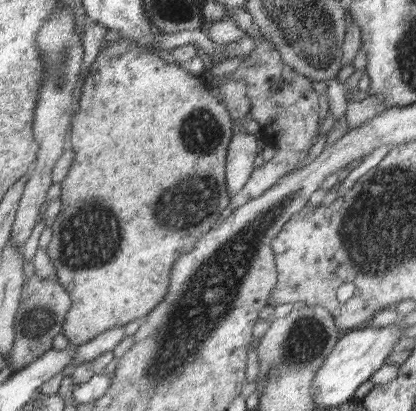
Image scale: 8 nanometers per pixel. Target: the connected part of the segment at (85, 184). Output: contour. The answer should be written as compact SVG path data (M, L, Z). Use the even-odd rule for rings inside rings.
M126 40L110 44L101 49L89 68L88 75L82 84L82 94L78 104L78 112L71 120L74 132L70 134L72 136L70 142L76 154L74 154L68 176L61 182L61 210L51 227L54 232L47 248L47 256L54 264L56 276L72 299L72 304L62 324L62 334L73 347L85 344L86 341L110 328L123 327L137 318L145 317L154 310L156 305L162 302L170 286L172 264L182 254L194 248L196 240L212 228L220 212L224 211L231 201L230 192L226 188L225 164L228 144L232 140L232 118L226 106L210 93L210 88L204 83L203 77L192 75L186 66L181 66L170 58L158 56L152 49L141 47L136 42ZM184 118L186 118L186 148L184 148L184 138L182 138Z

